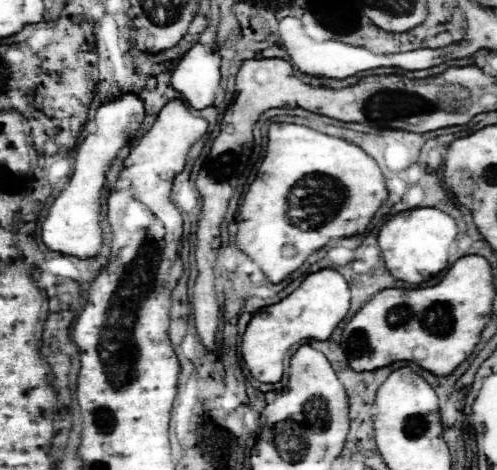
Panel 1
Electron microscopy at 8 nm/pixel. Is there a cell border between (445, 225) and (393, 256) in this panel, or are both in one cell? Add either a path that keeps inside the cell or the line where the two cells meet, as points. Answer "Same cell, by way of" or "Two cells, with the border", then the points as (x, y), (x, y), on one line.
Same cell, by way of (419, 234)

